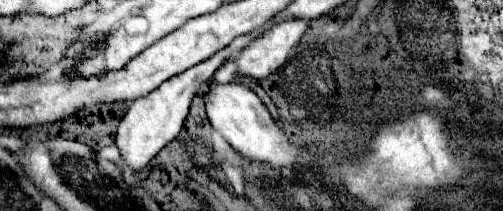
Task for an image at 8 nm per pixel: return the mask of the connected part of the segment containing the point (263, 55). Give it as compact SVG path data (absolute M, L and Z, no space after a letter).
M305 19L279 21L273 29L265 29L257 41L251 41L237 59L237 73L249 75L255 79L265 79L273 71L277 71L293 45L299 43L303 33L307 31Z

